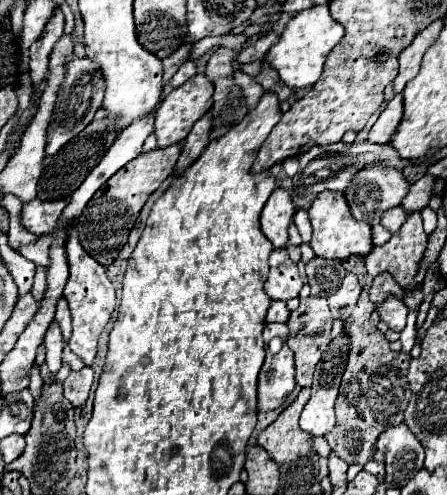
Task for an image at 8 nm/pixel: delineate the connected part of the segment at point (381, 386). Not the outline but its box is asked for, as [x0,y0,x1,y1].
[326,298,410,464]

